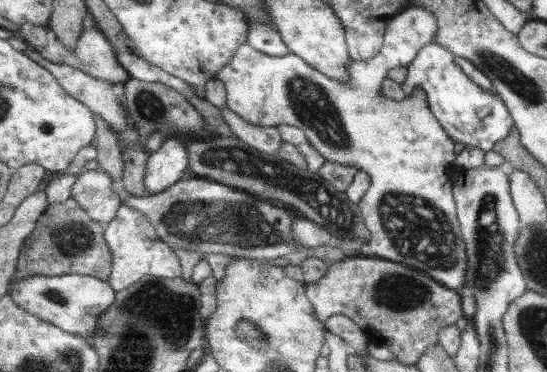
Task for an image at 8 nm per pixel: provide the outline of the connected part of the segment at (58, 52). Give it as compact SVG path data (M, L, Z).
M89 18L84 25L84 31L80 34L78 43L74 48L67 48L58 40L53 42L53 44L47 43L45 46L39 46L36 50L47 60L56 63L68 63L69 66L73 66L77 68L77 70L83 70L85 71L85 74L90 74L93 78L98 78L99 80L106 80L113 84L119 84L119 82L126 83L130 79L127 70L119 64L114 47L108 38L95 27L92 20Z

